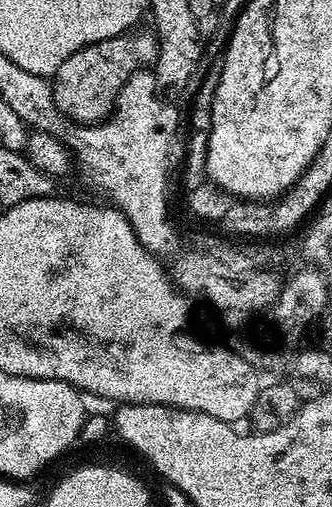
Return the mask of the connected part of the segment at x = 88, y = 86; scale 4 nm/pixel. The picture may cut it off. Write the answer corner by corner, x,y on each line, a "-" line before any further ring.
131,35
102,39
93,45
74,51
70,59
58,67
51,78
52,99
67,120
73,123
99,123
111,114
120,88
130,79
132,73
155,62
154,47
141,43

